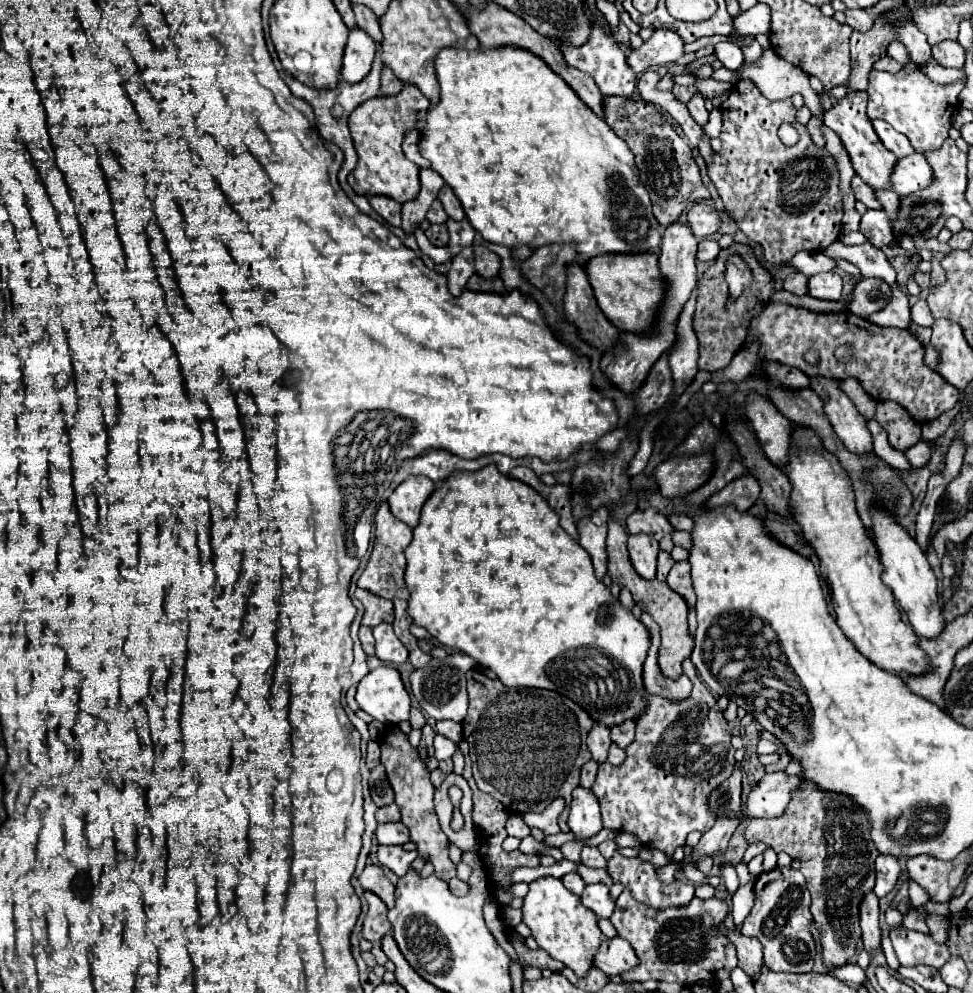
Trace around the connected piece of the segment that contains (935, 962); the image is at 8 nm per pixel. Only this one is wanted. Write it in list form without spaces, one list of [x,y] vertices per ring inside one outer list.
[[[903,926],[891,930],[891,942],[903,966],[927,964],[933,968],[941,968],[951,956],[945,944],[937,944],[931,936],[907,930]]]

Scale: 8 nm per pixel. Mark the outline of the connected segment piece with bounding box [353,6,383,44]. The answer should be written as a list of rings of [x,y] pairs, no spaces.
[[[355,6],[353,12],[355,12],[355,18],[357,18],[357,26],[361,30],[365,30],[377,44],[381,44],[383,34],[381,34],[381,28],[379,28],[379,22],[377,22],[375,14],[365,6]]]

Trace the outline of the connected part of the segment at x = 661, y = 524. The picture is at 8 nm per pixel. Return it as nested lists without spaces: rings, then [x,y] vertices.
[[[647,508],[647,510],[635,510],[629,518],[627,518],[627,530],[629,534],[649,534],[658,541],[673,532],[669,520],[655,508]]]

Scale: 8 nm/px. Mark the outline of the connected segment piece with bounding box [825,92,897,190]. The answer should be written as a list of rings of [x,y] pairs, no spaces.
[[[849,92],[843,100],[839,100],[827,114],[825,114],[825,126],[829,126],[837,136],[841,138],[855,174],[873,190],[891,190],[891,172],[897,164],[895,154],[889,154],[885,146],[881,146],[879,136],[875,134],[871,120],[865,112],[867,106],[867,92]]]

